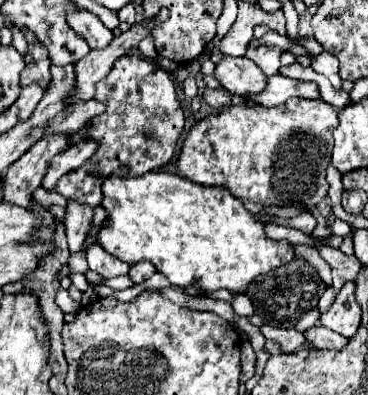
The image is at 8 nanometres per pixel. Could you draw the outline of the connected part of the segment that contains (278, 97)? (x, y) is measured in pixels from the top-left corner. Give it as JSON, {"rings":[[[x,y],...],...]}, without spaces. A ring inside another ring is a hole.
{"rings":[[[282,74],[270,76],[266,90],[262,94],[258,94],[258,96],[248,96],[248,100],[252,104],[260,104],[260,106],[280,106],[280,104],[288,102],[294,96],[320,100],[318,86],[314,82],[292,80],[292,78],[286,78]]]}

